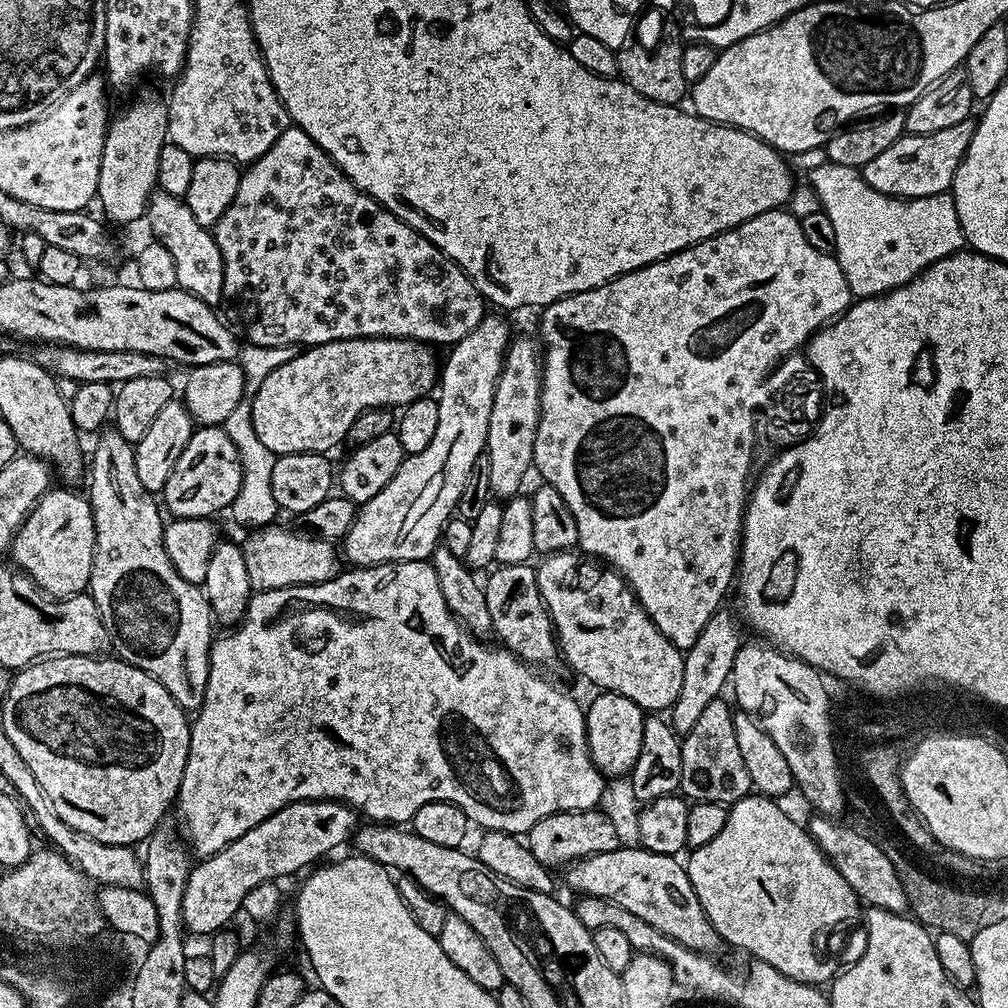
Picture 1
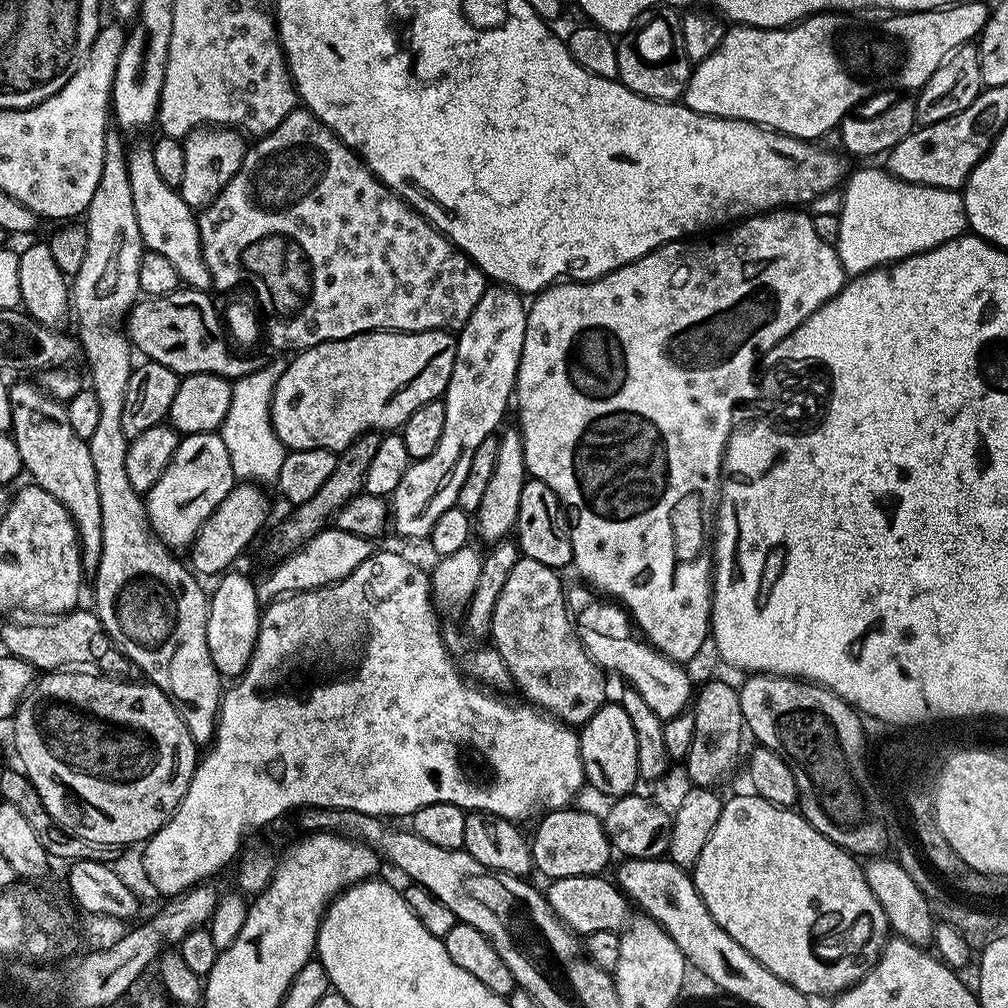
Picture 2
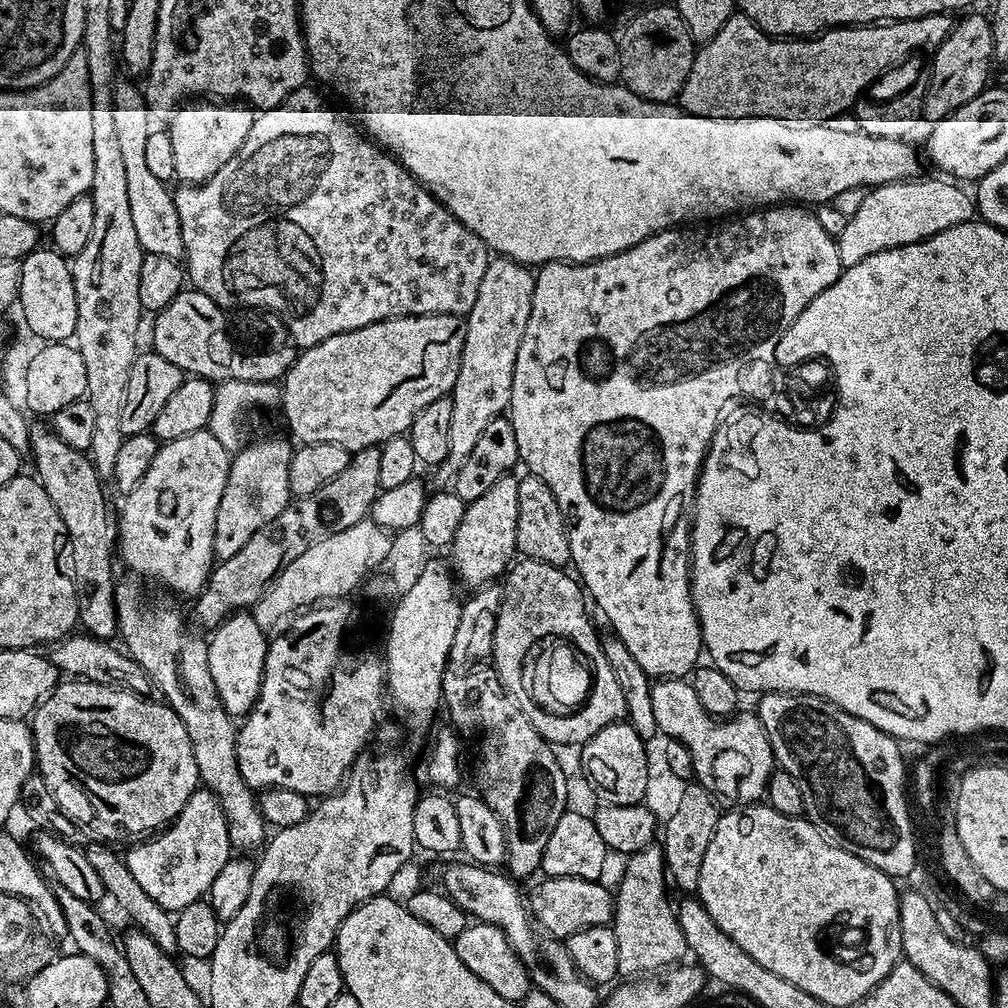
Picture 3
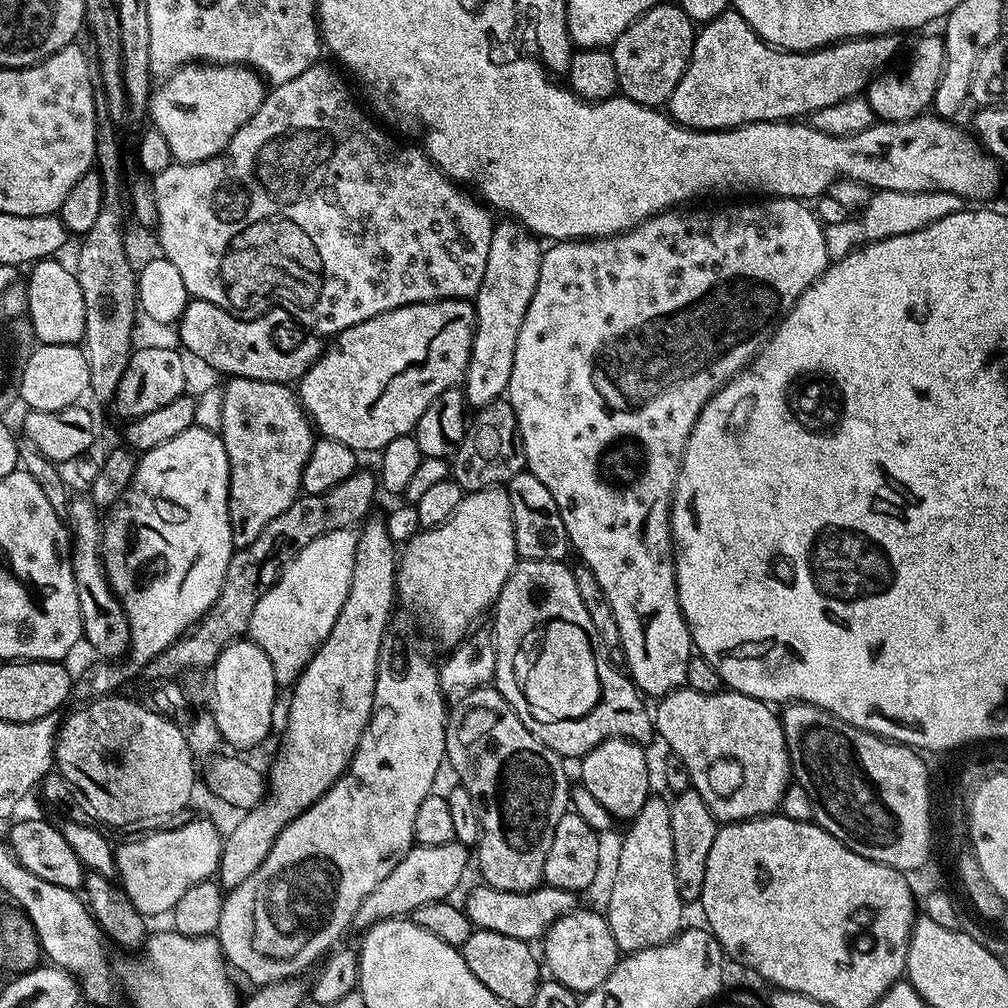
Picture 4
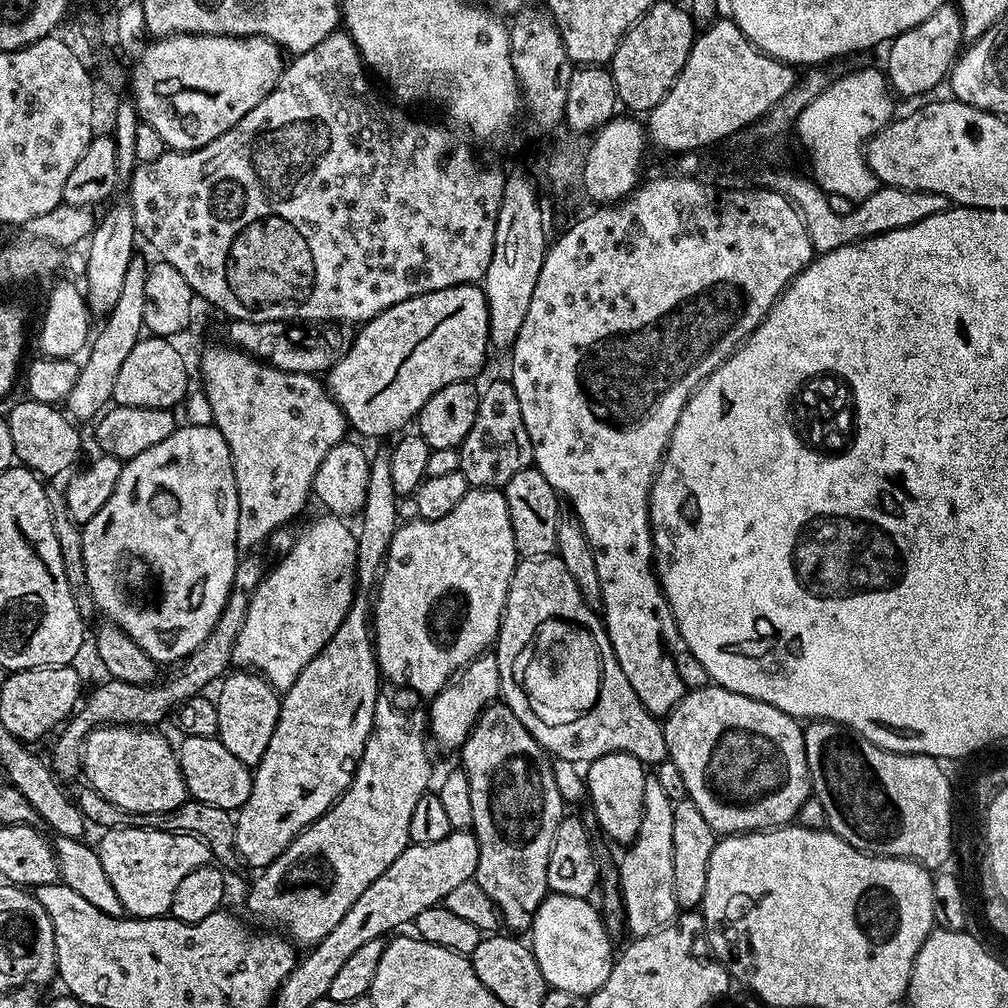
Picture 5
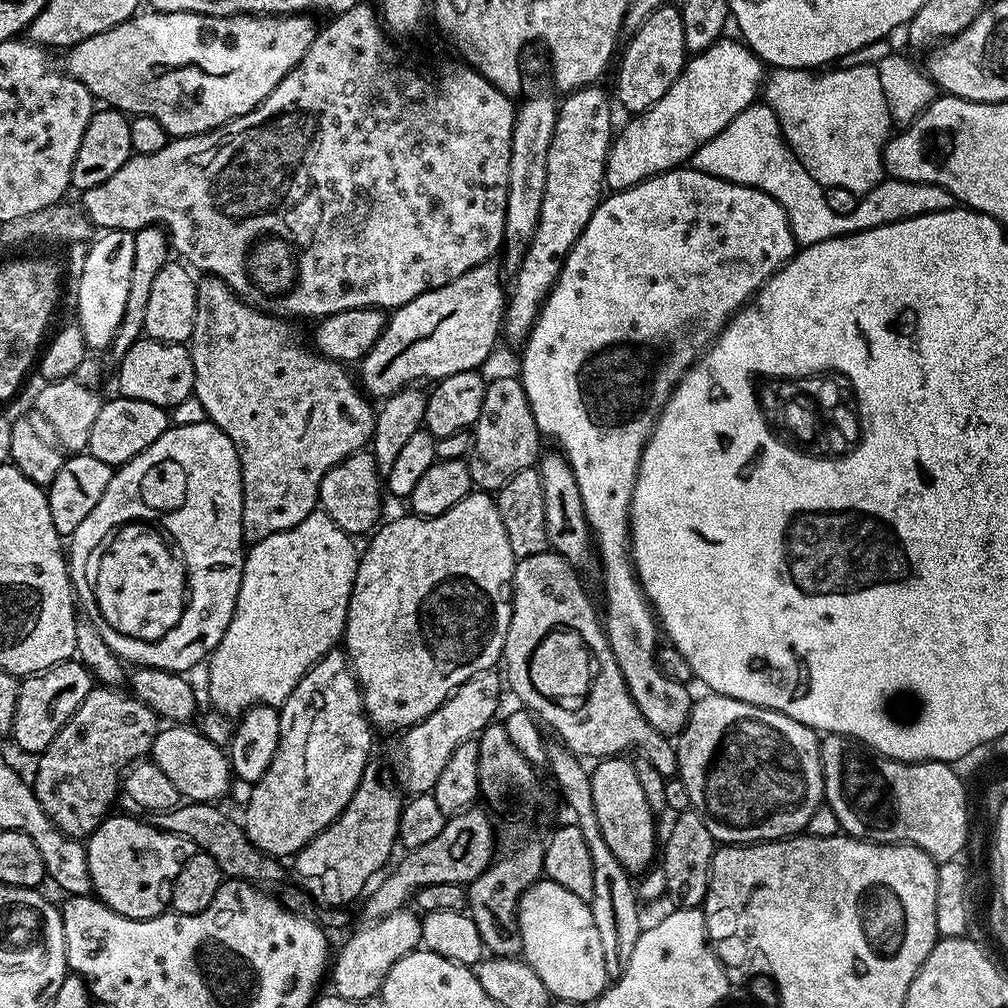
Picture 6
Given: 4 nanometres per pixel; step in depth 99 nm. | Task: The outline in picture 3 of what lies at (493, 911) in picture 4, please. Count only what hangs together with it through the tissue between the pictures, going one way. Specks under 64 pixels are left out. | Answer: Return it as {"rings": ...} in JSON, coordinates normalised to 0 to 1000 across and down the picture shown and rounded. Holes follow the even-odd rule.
{"rings":[[[546,869],[537,874],[528,889],[526,885],[526,904],[529,914],[549,933],[563,934],[573,923],[606,918],[610,907],[609,885],[599,875],[561,869]]]}

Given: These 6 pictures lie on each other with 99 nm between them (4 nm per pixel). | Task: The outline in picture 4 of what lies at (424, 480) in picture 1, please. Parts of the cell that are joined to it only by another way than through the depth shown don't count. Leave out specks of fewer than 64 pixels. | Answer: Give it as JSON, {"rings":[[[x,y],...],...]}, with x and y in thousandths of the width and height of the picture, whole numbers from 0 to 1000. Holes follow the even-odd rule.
{"rings":[[[493,221],[489,225],[486,256],[482,256],[482,272],[478,272],[478,284],[470,295],[472,330],[468,336],[468,350],[458,384],[465,402],[472,407],[497,396],[503,390],[506,371],[510,367],[510,343],[514,339],[514,327],[518,327],[518,315],[522,315],[526,296],[530,296],[530,284],[534,284],[537,239],[523,226],[516,225],[515,221],[500,221],[504,222]]]}

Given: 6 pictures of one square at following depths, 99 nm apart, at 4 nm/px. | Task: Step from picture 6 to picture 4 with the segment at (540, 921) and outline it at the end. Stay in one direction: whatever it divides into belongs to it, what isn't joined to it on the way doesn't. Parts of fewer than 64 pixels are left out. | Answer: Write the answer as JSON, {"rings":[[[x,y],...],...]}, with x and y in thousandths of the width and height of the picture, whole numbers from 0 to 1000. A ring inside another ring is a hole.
{"rings":[[[572,903],[562,907],[558,911],[554,911],[554,915],[546,918],[544,926],[538,930],[539,937],[540,948],[538,944],[538,952],[542,957],[543,963],[544,960],[548,963],[545,964],[547,971],[558,974],[566,984],[572,986],[588,984],[593,978],[597,978],[597,974],[601,974],[601,970],[611,960],[613,941],[610,937],[609,928],[606,927],[603,914],[600,913],[600,910],[595,905]]]}

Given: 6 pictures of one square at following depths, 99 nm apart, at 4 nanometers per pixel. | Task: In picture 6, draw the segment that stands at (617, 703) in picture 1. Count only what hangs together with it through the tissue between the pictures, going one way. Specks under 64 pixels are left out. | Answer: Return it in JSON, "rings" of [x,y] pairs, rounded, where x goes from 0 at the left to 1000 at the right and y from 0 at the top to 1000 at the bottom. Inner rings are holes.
{"rings":[[[599,752],[590,763],[586,763],[587,787],[589,788],[589,808],[593,808],[593,819],[597,823],[597,831],[605,838],[609,851],[617,855],[617,859],[625,867],[639,867],[648,860],[647,852],[653,849],[653,829],[651,833],[651,813],[645,798],[641,796],[640,785],[630,767],[628,755],[623,752]]]}

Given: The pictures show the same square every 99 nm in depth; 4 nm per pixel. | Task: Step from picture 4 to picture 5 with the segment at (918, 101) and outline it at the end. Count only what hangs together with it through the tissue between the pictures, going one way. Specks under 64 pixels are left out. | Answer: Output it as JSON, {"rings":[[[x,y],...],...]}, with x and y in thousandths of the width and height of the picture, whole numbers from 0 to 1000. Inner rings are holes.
{"rings":[[[938,2],[911,26],[891,34],[880,45],[881,67],[879,78],[881,86],[890,96],[917,95],[938,82],[949,56],[954,51],[956,31],[954,30],[952,9],[947,3]]]}

